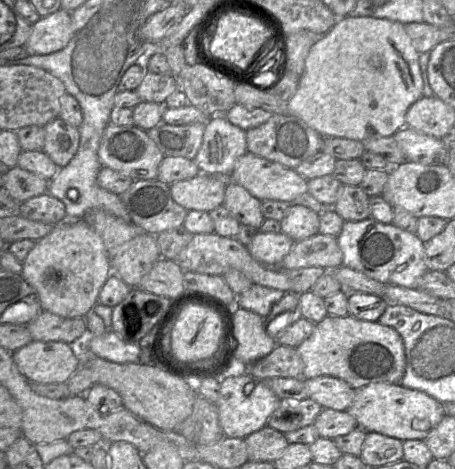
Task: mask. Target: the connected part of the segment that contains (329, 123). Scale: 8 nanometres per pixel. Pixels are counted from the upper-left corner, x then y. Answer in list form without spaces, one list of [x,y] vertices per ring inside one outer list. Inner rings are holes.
[[[367,16],[338,18],[334,26],[311,47],[305,60],[305,68],[299,79],[298,88],[288,101],[287,113],[304,121],[323,138],[339,137],[363,142],[372,136],[393,136],[398,130],[406,126],[405,116],[409,107],[423,96],[419,55],[402,23]]]

